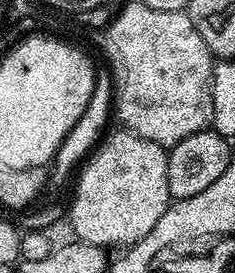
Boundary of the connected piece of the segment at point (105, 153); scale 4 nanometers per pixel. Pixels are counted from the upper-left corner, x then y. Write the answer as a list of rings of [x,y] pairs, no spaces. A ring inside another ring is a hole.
[[[126,128],[110,134],[87,155],[74,179],[71,230],[78,241],[94,246],[130,248],[165,216],[173,201],[166,176],[168,151]]]

